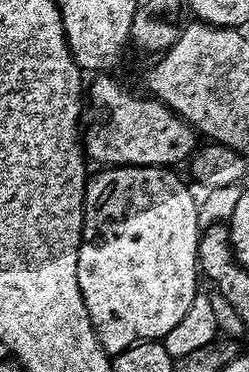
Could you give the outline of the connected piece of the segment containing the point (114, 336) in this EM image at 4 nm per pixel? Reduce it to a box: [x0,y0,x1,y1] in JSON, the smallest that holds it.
[78,165,200,355]

